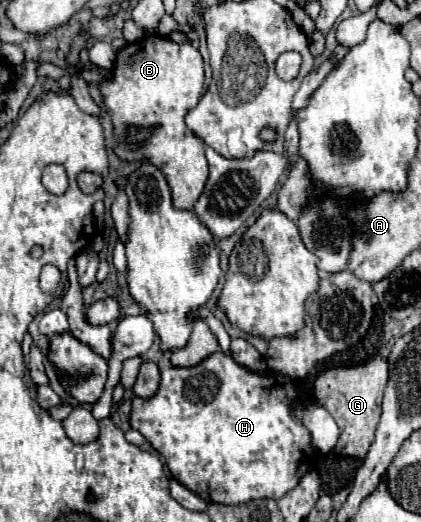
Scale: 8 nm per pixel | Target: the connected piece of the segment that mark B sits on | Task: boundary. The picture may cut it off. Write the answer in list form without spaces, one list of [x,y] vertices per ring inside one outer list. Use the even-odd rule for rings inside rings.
[[[156,34],[146,36],[146,44],[136,42],[136,44],[128,44],[126,48],[122,48],[118,52],[118,60],[112,70],[112,80],[110,82],[102,80],[102,88],[100,88],[106,108],[112,112],[114,132],[118,138],[116,154],[124,160],[148,158],[152,164],[160,166],[160,170],[166,176],[168,186],[172,190],[172,204],[176,210],[190,210],[194,206],[196,198],[202,194],[204,182],[208,180],[208,162],[204,156],[204,142],[196,134],[192,134],[184,124],[186,112],[198,104],[202,90],[204,90],[204,60],[202,60],[200,52],[192,44],[176,44],[176,42],[156,36]],[[130,126],[136,126],[136,128],[152,126],[154,128],[154,132],[148,136],[144,146],[138,150],[130,150],[130,146],[128,146],[128,128]]]

